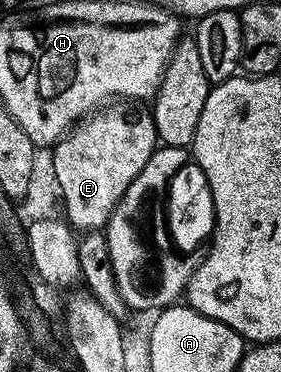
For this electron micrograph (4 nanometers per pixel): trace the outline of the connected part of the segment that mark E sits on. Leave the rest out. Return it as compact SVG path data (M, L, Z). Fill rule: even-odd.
M108 104L91 111L86 118L80 118L69 133L60 138L51 150L54 171L60 184L62 209L65 218L76 231L102 231L117 208L121 196L137 180L137 172L145 168L149 156L157 149L155 121L151 118L150 109L130 110L127 104Z

